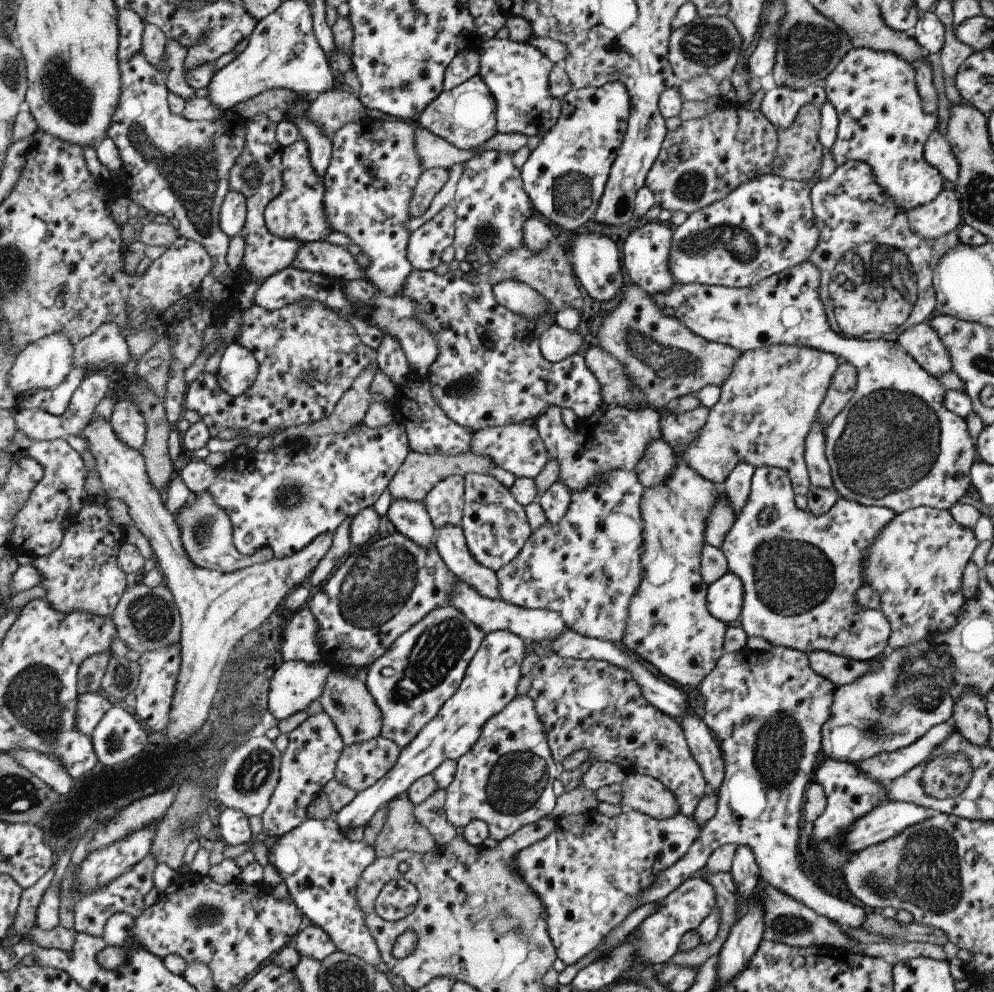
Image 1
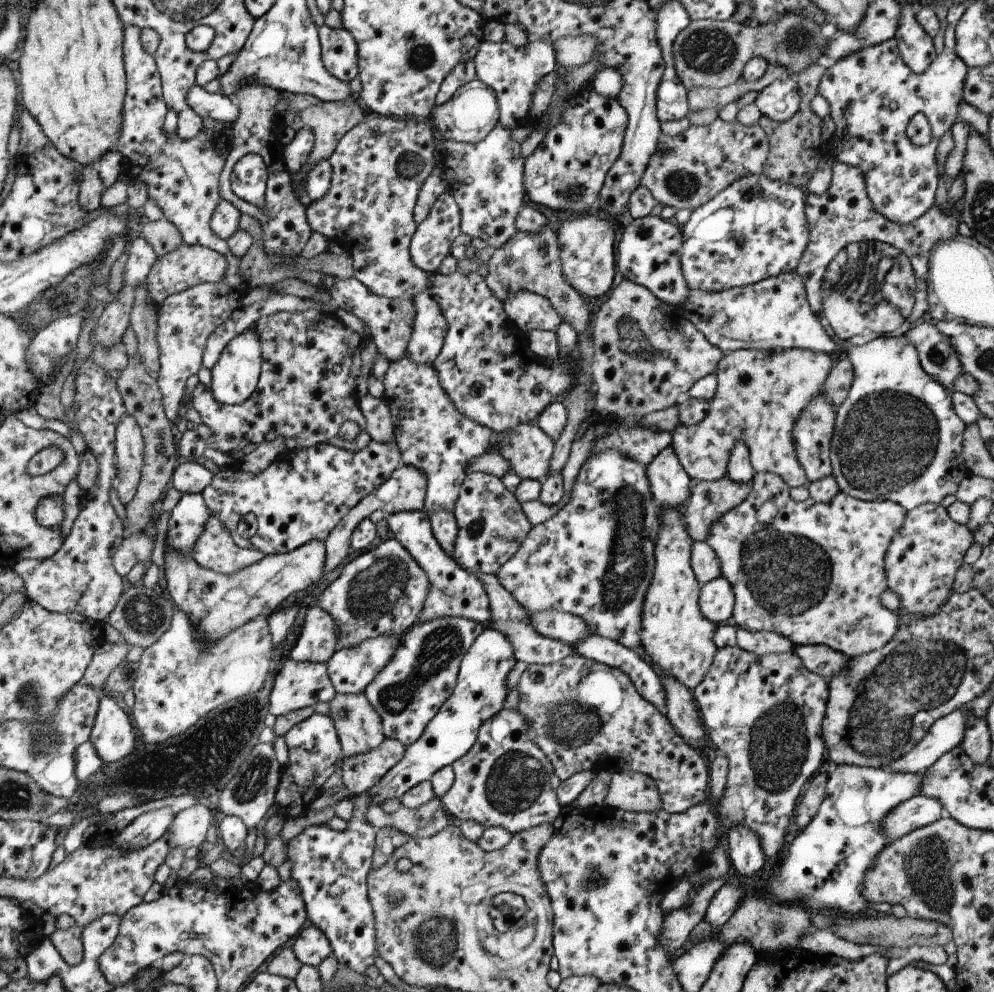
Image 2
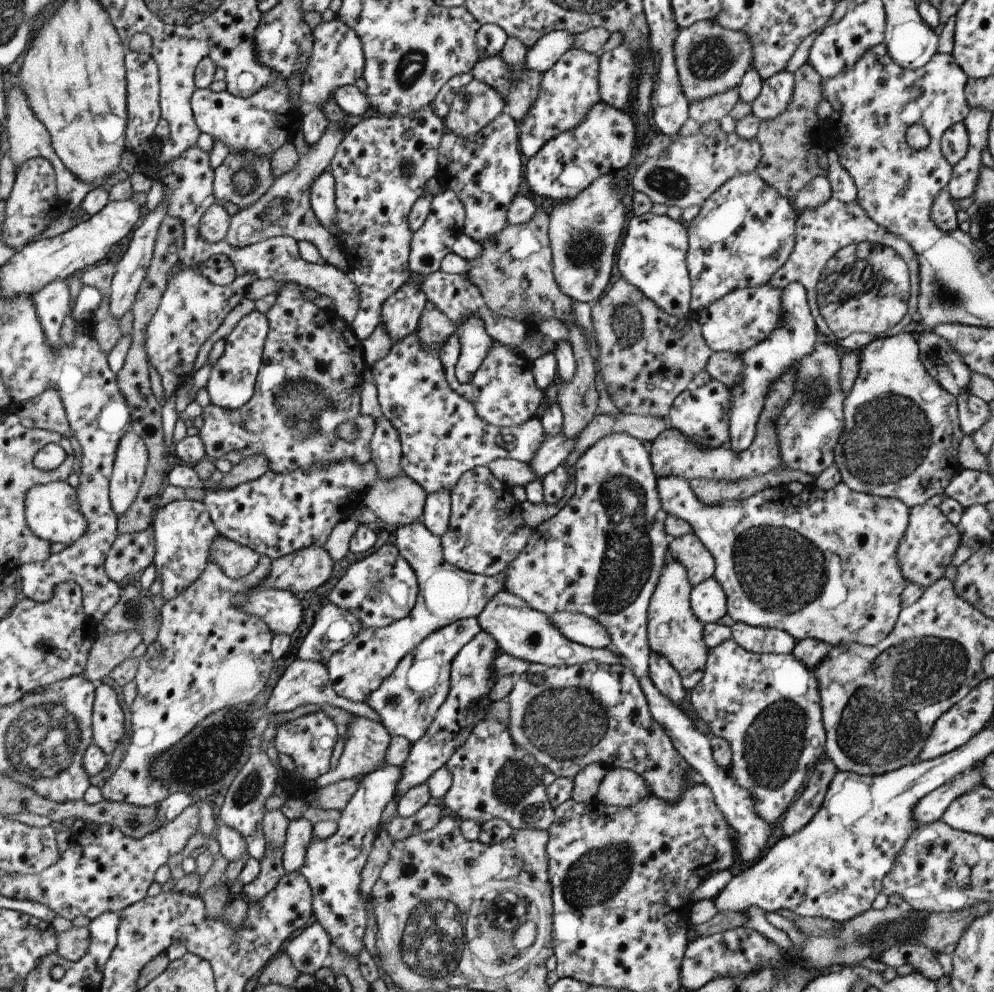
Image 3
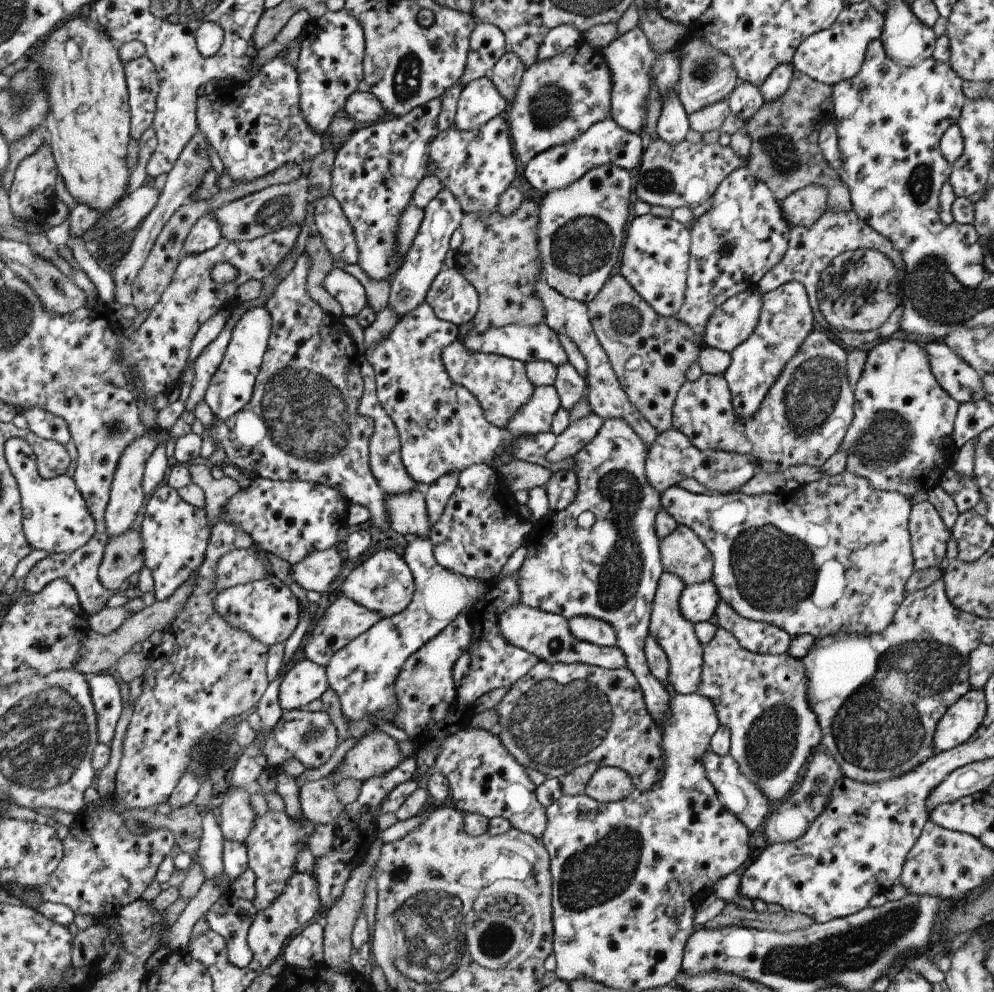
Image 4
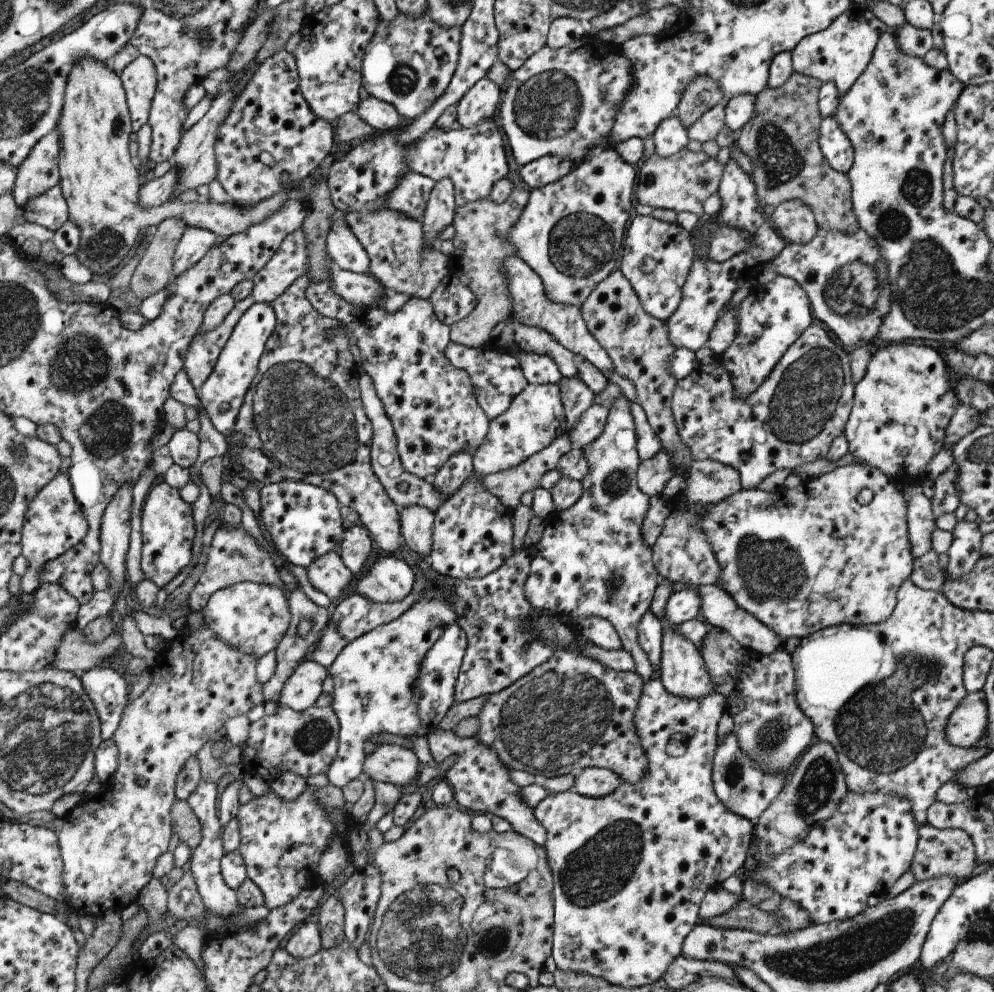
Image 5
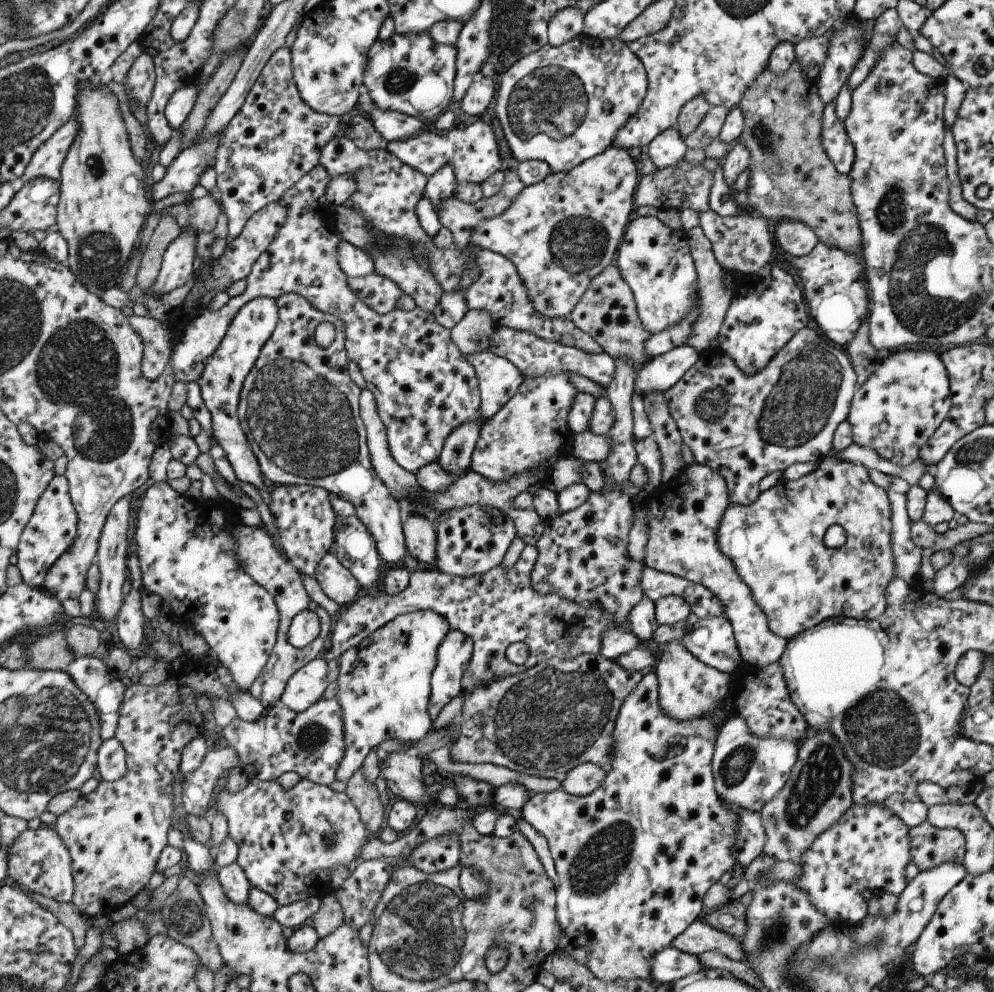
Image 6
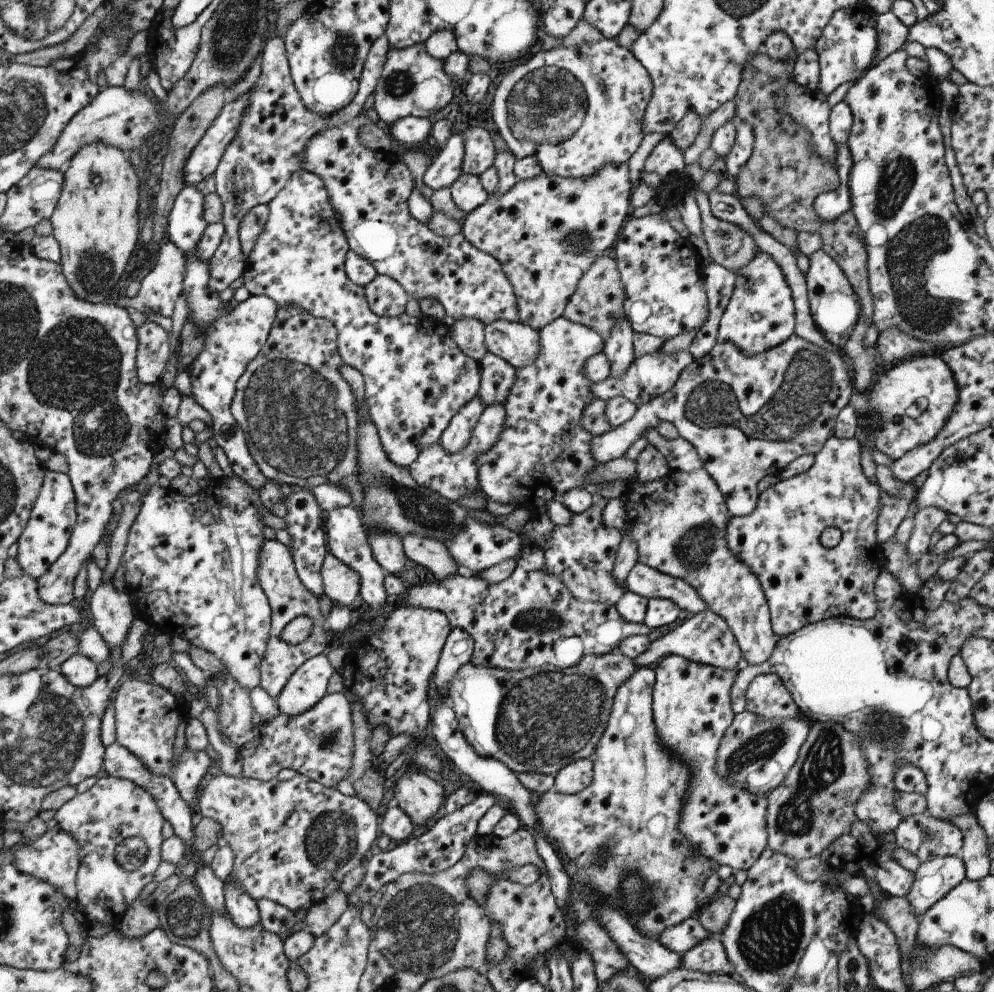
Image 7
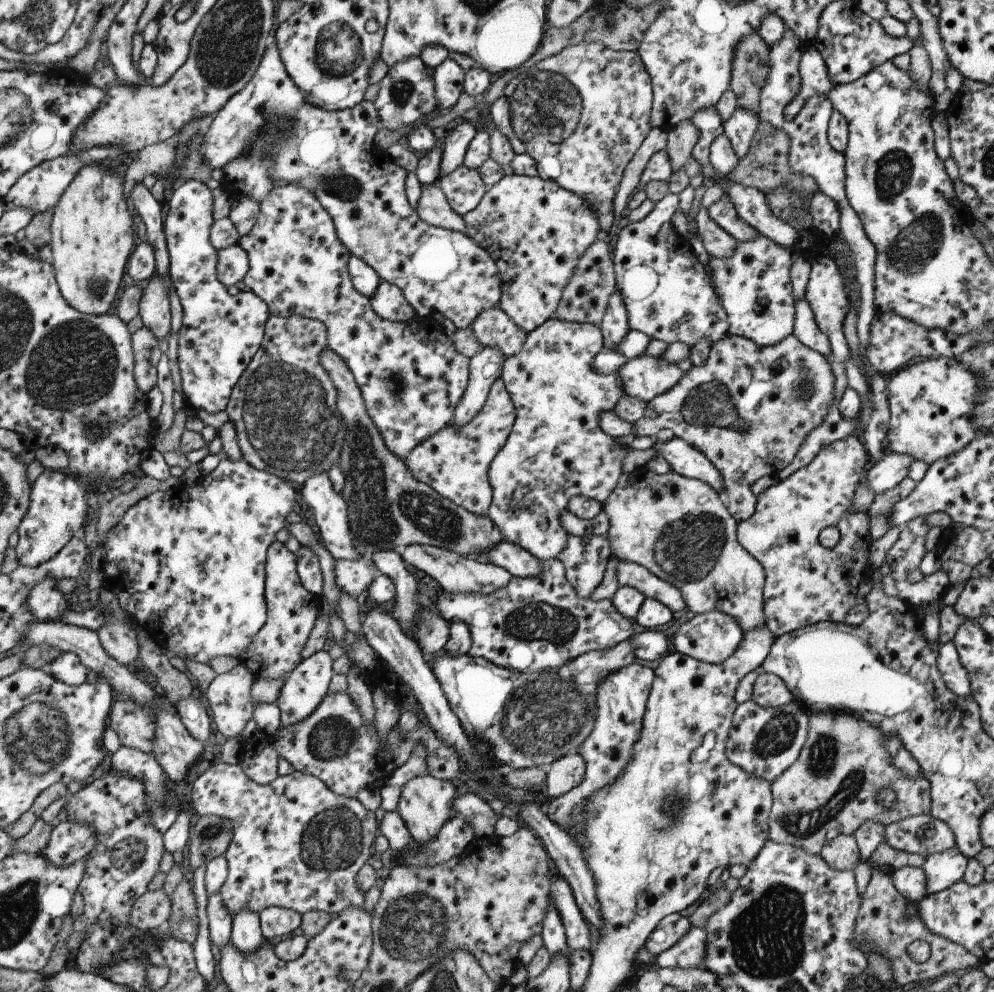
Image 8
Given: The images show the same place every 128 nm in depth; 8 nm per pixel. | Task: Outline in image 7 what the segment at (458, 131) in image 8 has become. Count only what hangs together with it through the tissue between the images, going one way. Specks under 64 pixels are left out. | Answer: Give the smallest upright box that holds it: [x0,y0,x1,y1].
[422,134,464,191]

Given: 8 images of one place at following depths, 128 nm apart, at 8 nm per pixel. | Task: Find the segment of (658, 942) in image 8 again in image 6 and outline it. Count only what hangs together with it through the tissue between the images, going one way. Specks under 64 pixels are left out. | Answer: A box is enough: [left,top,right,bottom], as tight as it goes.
[669,920,745,961]

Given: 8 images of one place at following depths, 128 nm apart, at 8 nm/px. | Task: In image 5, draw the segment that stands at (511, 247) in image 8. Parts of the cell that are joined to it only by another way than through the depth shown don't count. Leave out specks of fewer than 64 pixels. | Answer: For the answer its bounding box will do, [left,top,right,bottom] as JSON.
[508,149,635,307]

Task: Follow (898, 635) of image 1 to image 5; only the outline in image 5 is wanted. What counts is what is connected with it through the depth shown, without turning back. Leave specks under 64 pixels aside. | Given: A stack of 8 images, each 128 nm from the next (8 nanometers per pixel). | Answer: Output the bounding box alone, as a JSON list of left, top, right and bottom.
[906,494,936,558]

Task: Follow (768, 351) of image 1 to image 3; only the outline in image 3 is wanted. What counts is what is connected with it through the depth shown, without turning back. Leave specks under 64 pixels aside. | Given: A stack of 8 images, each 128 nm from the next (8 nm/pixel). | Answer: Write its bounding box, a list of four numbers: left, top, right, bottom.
[647,351,797,481]

